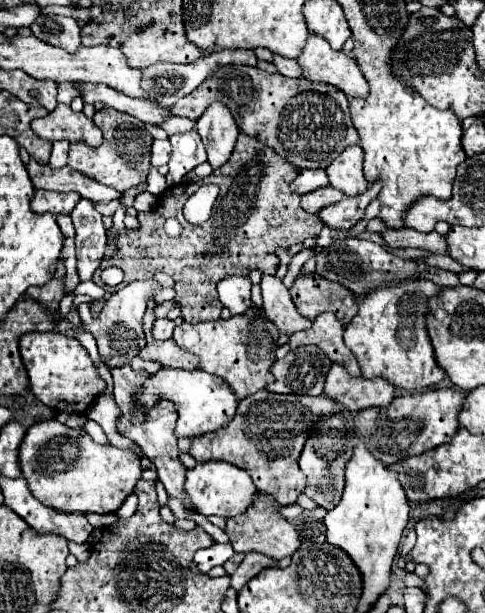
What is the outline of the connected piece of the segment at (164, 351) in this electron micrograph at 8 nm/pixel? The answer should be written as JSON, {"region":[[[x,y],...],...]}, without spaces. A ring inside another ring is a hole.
{"region":[[[149,340],[145,348],[141,348],[139,356],[145,360],[157,360],[165,368],[185,368],[185,370],[199,368],[197,356],[177,348],[173,340]]]}

